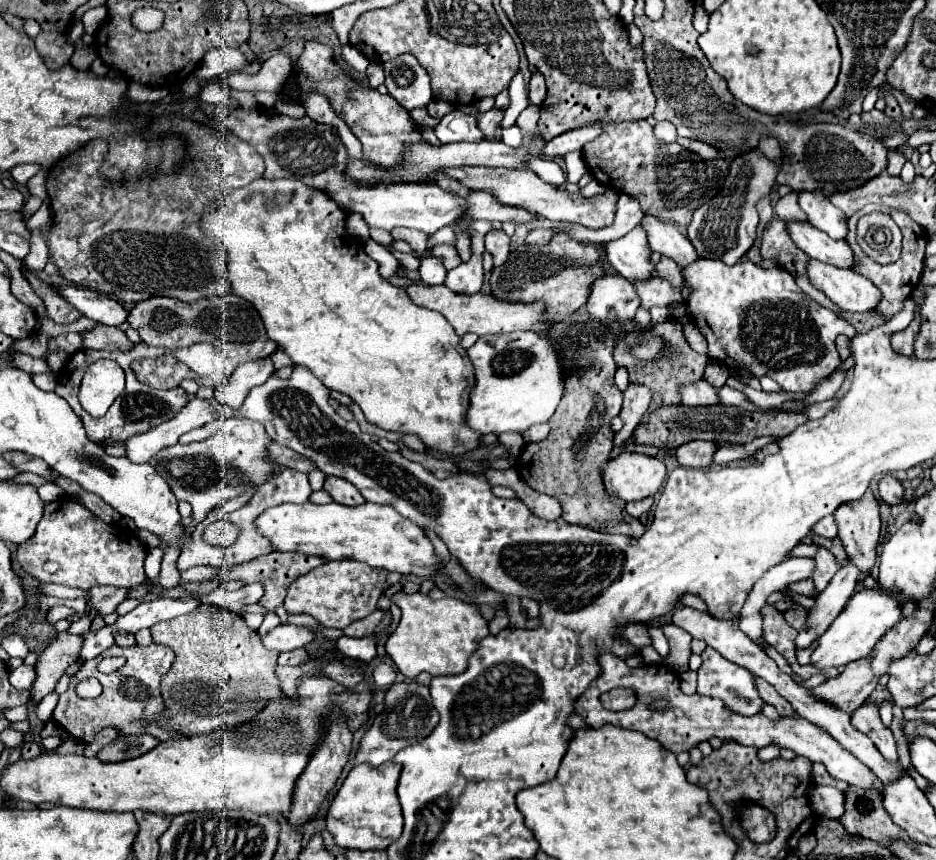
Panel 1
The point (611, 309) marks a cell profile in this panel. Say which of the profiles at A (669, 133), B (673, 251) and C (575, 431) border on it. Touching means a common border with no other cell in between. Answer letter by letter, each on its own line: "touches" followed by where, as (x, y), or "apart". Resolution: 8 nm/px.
A: apart
B: apart
C: touches (592, 316)

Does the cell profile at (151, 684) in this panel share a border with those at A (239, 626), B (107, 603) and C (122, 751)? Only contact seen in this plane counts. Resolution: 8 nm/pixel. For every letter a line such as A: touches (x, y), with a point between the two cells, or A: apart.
A: touches (160, 687)
B: apart
C: touches (142, 734)

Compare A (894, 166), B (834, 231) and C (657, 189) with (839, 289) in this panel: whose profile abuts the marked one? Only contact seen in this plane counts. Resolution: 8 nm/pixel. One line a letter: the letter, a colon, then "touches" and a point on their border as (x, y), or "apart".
A: apart
B: apart
C: apart

